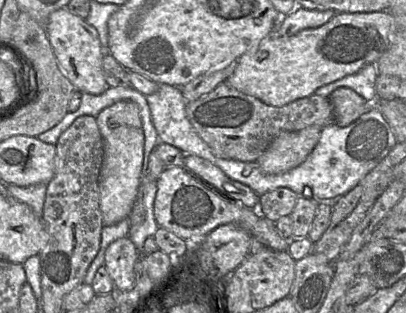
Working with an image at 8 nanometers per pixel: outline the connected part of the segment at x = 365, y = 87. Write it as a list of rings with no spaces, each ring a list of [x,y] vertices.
[[[375,63],[366,64],[358,72],[347,75],[332,83],[318,88],[314,93],[319,96],[329,97],[334,90],[341,87],[353,89],[369,104],[377,100],[376,78],[378,71]]]

